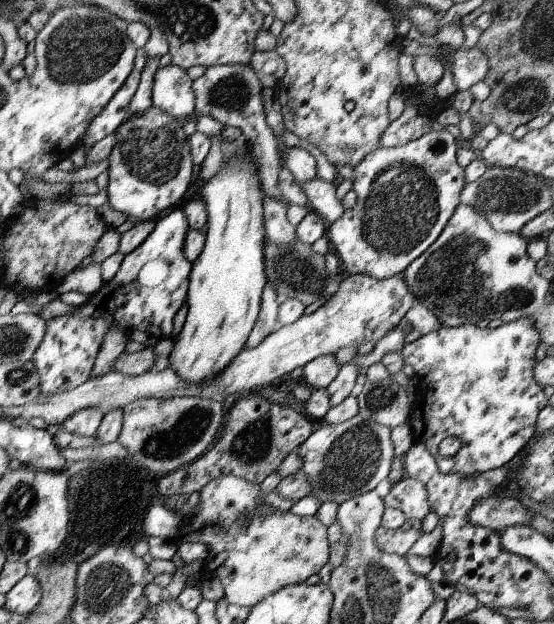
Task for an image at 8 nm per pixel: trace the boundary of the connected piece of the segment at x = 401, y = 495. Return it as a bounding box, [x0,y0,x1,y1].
[384,477,432,521]

